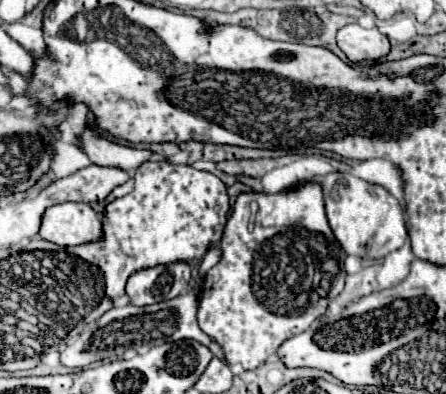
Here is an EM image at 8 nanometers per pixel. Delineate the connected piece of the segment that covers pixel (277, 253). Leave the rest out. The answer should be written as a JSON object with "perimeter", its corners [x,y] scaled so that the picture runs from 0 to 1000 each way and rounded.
{"perimeter":[[[677,462],[619,492],[543,487],[507,563],[493,629],[498,655],[466,685],[453,721],[444,822],[498,878],[511,924],[543,924],[552,939],[578,934],[601,904],[619,898],[641,858],[691,838],[709,807],[726,802],[735,766],[771,731],[776,645],[740,584],[726,543],[722,472],[709,462]]]}

